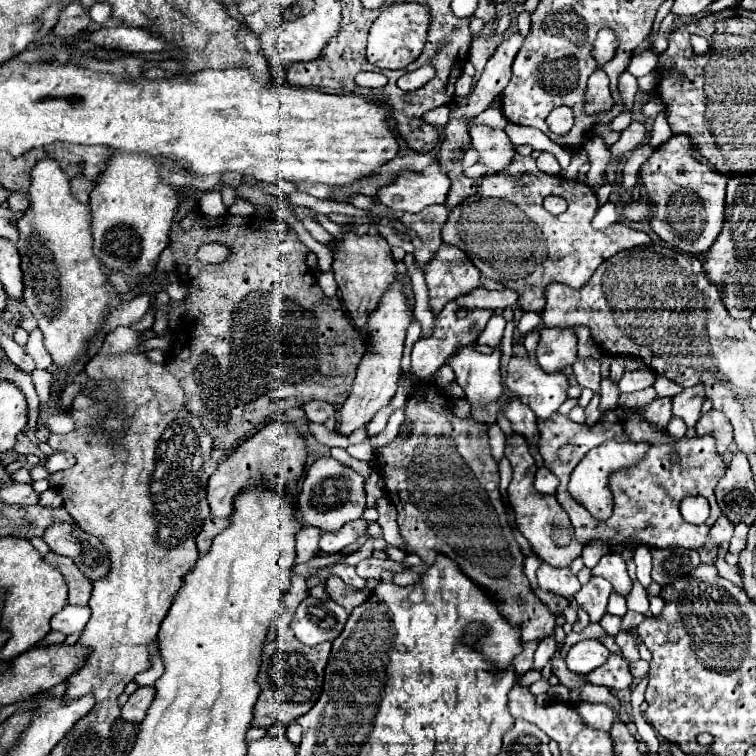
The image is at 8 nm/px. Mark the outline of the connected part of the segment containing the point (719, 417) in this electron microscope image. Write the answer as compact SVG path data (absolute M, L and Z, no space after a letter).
M710 409L708 413L704 413L700 417L700 421L696 423L696 433L698 435L714 435L716 441L718 441L718 453L726 453L728 447L732 445L734 441L734 429L730 425L730 421L726 419L726 415L722 411L716 411L716 409Z

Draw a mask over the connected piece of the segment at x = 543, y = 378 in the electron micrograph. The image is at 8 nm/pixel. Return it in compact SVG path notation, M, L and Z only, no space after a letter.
M512 359L508 363L506 385L538 419L550 419L566 399L568 377L564 371L544 373L538 363Z

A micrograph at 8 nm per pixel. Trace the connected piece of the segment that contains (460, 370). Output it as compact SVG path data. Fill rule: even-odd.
M458 347L450 357L448 365L456 373L456 381L466 393L466 399L472 403L472 417L474 421L482 421L486 425L496 423L496 411L498 411L498 397L502 393L502 377L500 377L500 351L494 349L492 353L484 355L478 353L476 349L472 351L470 347Z

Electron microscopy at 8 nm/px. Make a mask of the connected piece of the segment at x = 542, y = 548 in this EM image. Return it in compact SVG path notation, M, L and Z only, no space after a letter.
M512 435L506 441L506 451L504 453L510 459L512 471L514 471L512 481L510 481L508 499L510 499L514 515L516 515L516 527L518 527L518 531L530 541L532 549L536 551L536 555L544 563L550 563L552 567L570 567L570 563L580 557L582 545L572 539L572 535L570 535L572 529L570 529L568 515L562 509L562 505L556 501L556 497L554 495L538 493L534 489L532 481L534 481L534 475L536 475L536 461L530 455L526 439L520 437L520 435Z

